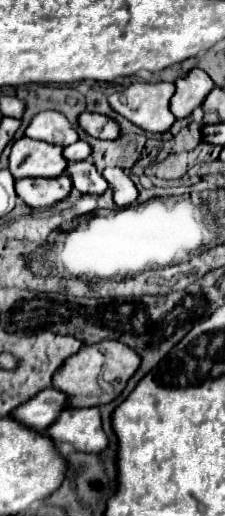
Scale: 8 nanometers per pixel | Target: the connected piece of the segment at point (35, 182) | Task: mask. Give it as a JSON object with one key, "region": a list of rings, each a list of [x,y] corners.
{"region":[[[60,175],[56,179],[20,179],[16,181],[16,193],[28,207],[52,207],[66,199],[72,191],[72,179]]]}

